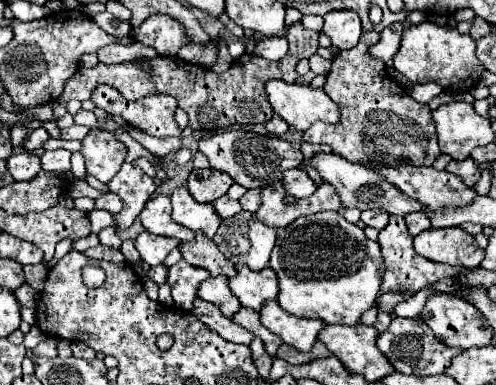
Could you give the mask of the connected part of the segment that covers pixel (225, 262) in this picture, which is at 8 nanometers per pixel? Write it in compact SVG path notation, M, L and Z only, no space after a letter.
M200 231L196 233L194 241L182 243L182 257L186 263L190 263L194 267L208 269L212 277L216 277L216 275L234 277L238 273L234 263L220 253L218 245Z

